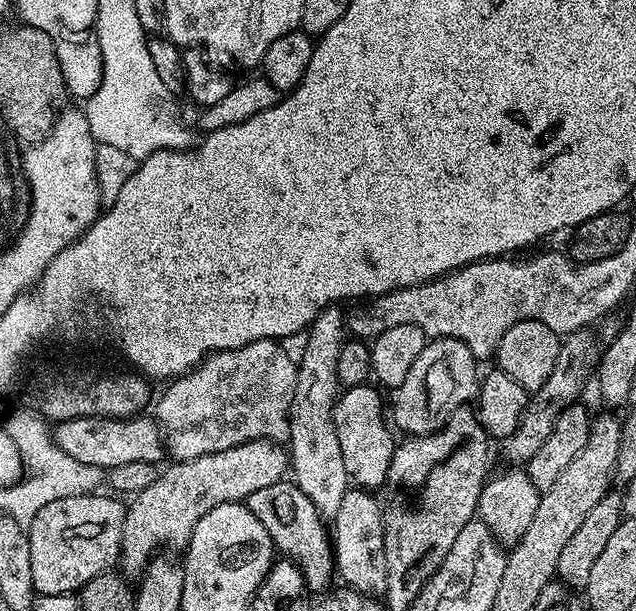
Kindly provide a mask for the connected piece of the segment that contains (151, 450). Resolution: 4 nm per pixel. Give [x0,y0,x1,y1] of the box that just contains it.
[53,417,165,471]

